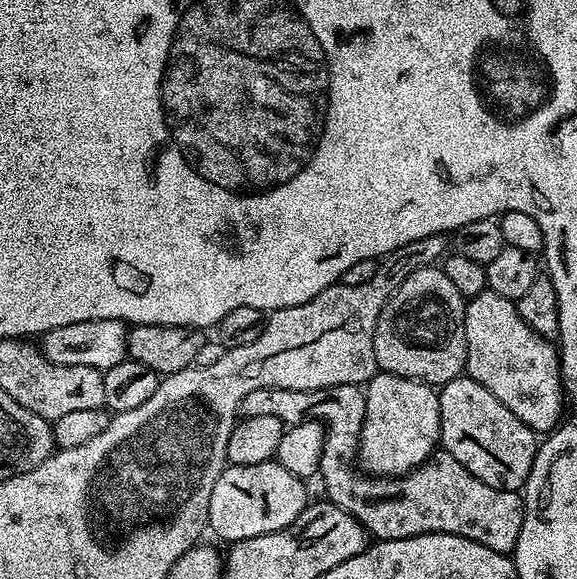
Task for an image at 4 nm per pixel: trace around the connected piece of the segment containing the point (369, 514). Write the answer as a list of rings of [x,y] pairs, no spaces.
[[[350,383],[349,385],[326,387],[320,391],[298,391],[297,389],[277,389],[276,387],[253,389],[253,393],[245,393],[239,409],[244,416],[275,415],[284,425],[302,423],[308,417],[320,420],[325,428],[325,434],[318,478],[323,479],[323,487],[327,490],[326,498],[333,505],[337,505],[345,513],[353,516],[367,531],[368,536],[382,541],[408,539],[418,535],[447,535],[447,529],[451,529],[451,535],[453,535],[453,529],[467,531],[465,525],[469,519],[469,511],[473,507],[481,507],[479,499],[489,495],[490,486],[485,485],[485,481],[473,477],[473,473],[469,473],[469,469],[465,469],[465,465],[461,465],[461,461],[457,461],[457,457],[453,457],[448,451],[436,450],[419,467],[398,477],[368,477],[358,466],[350,467],[349,464],[343,463],[343,454],[346,451],[354,452],[358,448],[366,404],[364,392],[356,384]]]

